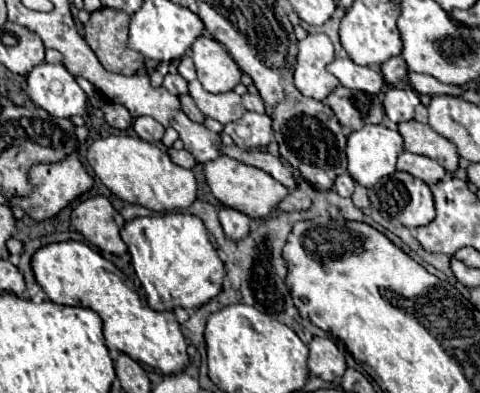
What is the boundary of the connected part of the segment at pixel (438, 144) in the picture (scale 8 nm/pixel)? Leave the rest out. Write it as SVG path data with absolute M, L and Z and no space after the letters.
M405 121L397 125L397 131L401 133L407 151L435 159L447 171L455 171L459 167L459 155L455 145L435 133L429 125L423 125L419 121Z

